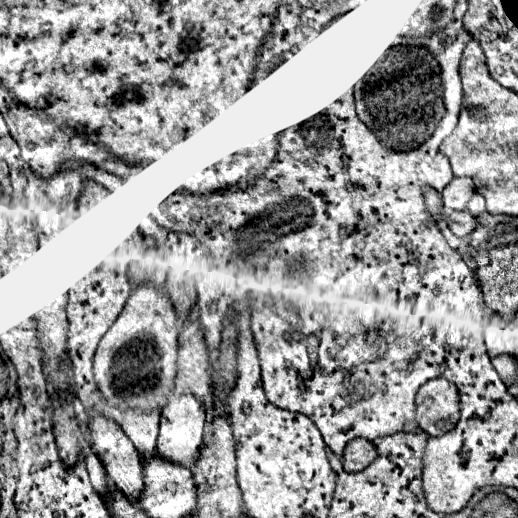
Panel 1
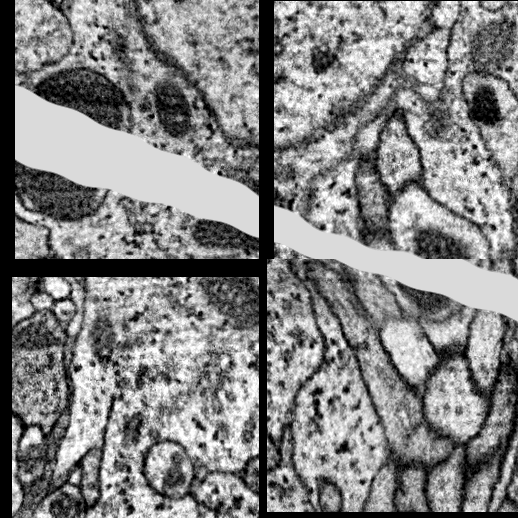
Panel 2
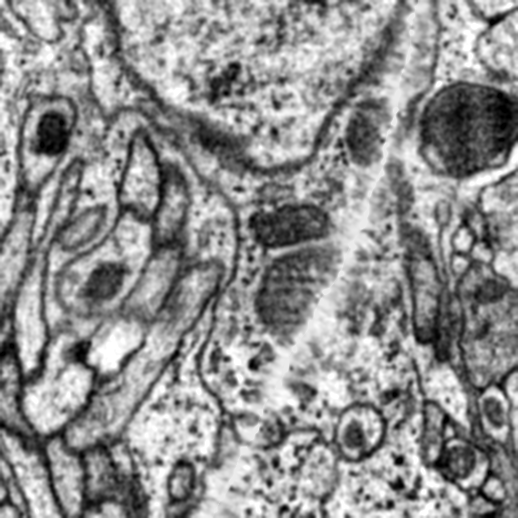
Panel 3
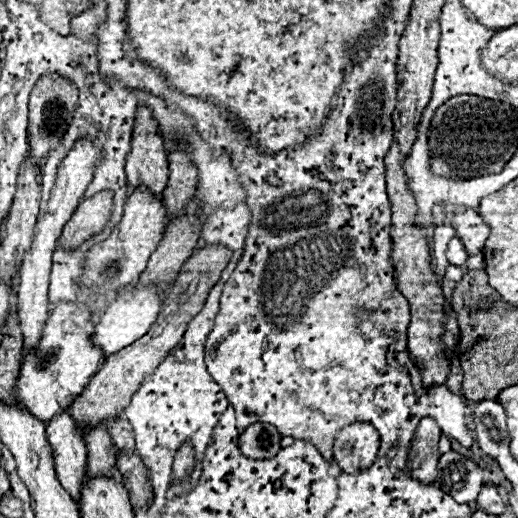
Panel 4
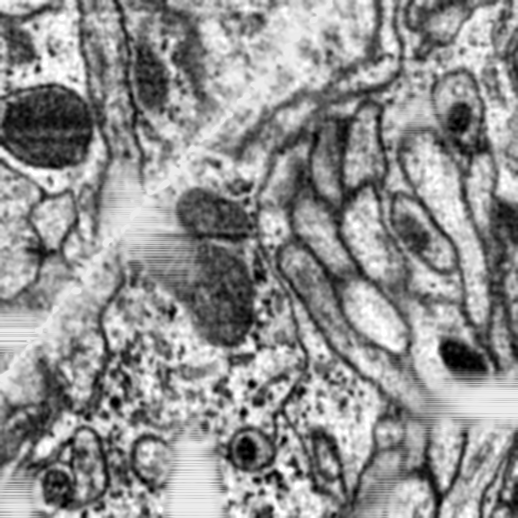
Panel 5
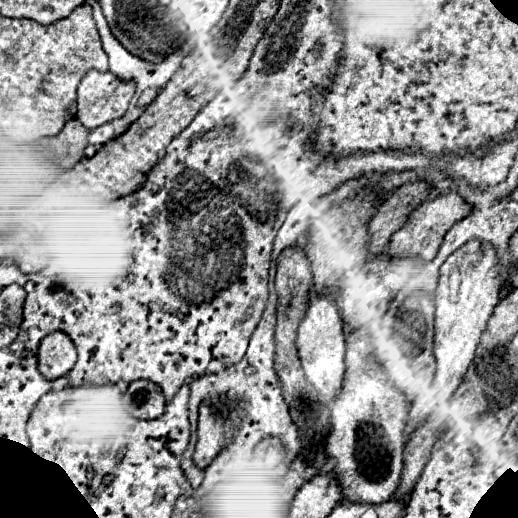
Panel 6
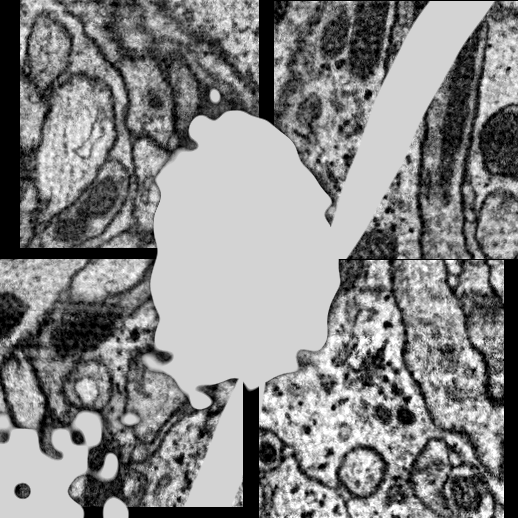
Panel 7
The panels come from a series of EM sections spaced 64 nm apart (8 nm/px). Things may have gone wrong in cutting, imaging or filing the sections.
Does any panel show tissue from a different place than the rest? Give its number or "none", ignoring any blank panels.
none

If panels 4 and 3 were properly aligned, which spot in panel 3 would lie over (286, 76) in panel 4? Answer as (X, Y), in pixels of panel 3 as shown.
(282, 87)

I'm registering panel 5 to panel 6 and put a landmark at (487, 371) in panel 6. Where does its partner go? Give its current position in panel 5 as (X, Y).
(494, 219)

